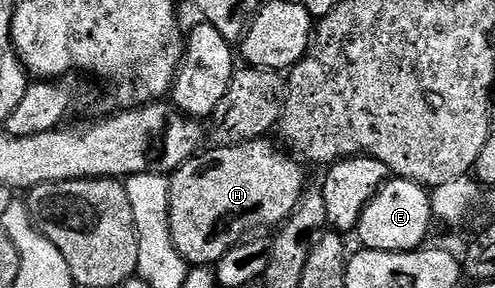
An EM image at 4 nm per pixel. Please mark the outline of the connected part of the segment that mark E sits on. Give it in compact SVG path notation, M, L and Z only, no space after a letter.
M392 176L376 193L374 200L366 204L362 220L358 220L354 234L355 237L360 237L359 245L365 250L405 254L421 249L427 243L424 241L427 240L432 226L434 227L434 215L431 193L416 182Z

